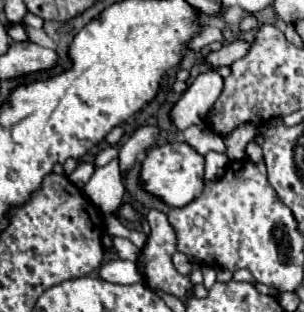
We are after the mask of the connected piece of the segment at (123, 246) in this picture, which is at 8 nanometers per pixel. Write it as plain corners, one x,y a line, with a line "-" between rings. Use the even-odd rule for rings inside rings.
113,238
113,248
117,250
121,260
135,262
137,256
139,256
139,248
131,240
127,240
127,238

